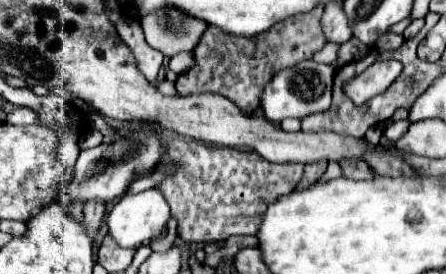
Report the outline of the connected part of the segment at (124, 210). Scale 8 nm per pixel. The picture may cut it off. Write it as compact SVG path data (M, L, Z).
M149 188L141 194L125 194L109 212L107 216L107 228L109 236L121 246L121 248L139 248L147 244L149 240L157 238L169 220L169 204L165 202L163 194L157 188Z

